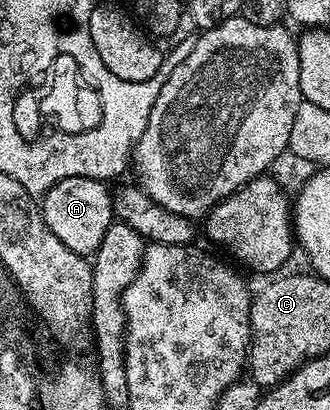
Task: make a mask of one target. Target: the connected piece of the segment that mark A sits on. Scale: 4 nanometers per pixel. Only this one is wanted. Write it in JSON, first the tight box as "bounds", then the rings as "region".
{"bounds":[40,176,114,258],"region":[[[81,176],[62,178],[62,182],[50,186],[50,190],[43,193],[40,213],[62,246],[88,258],[97,252],[103,236],[114,223],[112,197],[109,185],[103,180]]]}

